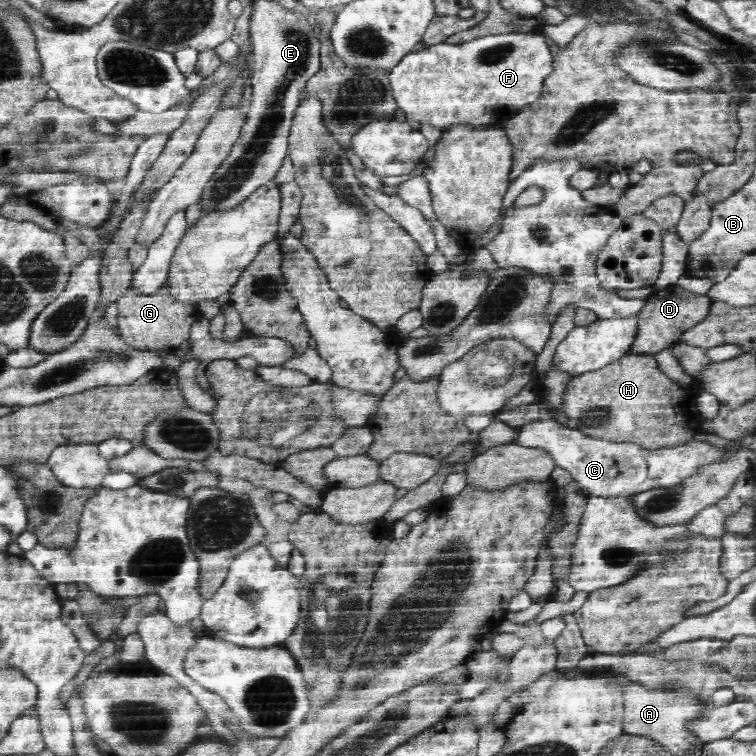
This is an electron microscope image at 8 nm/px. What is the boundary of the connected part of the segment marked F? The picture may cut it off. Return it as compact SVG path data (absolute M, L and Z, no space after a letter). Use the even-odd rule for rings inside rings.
M539 29L529 33L512 30L479 36L459 44L442 41L427 45L423 50L407 52L389 74L396 104L403 109L408 120L421 128L436 131L450 123L464 121L472 121L476 125L492 121L505 122L521 106L530 104L538 98L546 78L554 72L554 55L546 38L547 36Z

